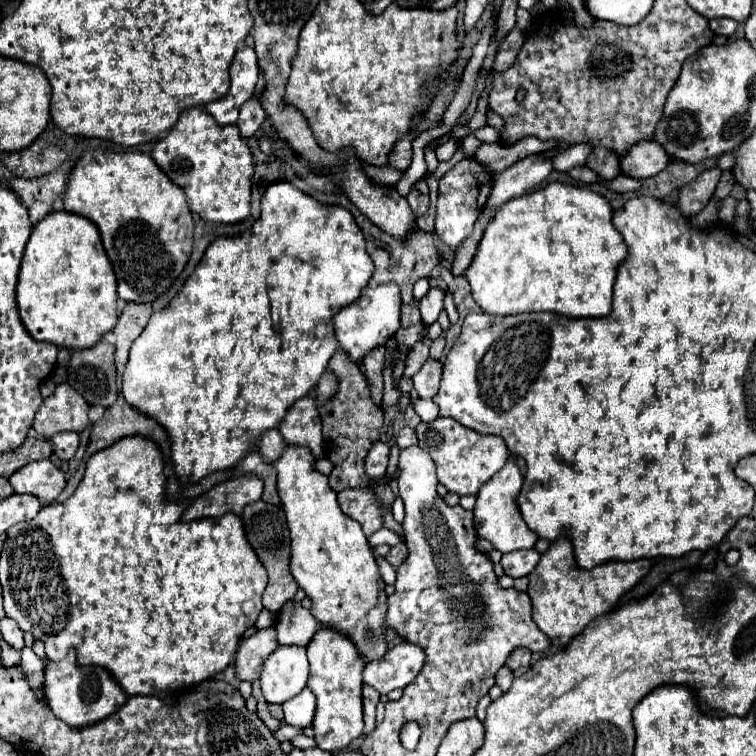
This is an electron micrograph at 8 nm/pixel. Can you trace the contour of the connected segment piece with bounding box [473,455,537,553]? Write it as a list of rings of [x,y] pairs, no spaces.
[[[509,455],[505,467],[499,473],[495,473],[493,479],[489,479],[477,493],[477,505],[473,509],[477,535],[491,541],[495,549],[501,553],[511,553],[517,549],[531,549],[537,541],[537,535],[527,527],[527,523],[523,521],[519,513],[517,497],[521,493],[521,485],[523,485],[523,477],[517,467],[517,457]]]

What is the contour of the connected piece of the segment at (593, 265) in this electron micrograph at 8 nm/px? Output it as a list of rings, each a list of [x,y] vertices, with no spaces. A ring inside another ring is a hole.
[[[553,181],[549,183],[547,187],[537,189],[537,191],[531,191],[531,193],[525,193],[523,197],[519,199],[511,199],[509,203],[505,203],[497,213],[495,217],[489,221],[489,225],[485,227],[485,233],[479,241],[479,247],[477,247],[477,253],[473,257],[473,263],[469,265],[469,269],[465,271],[467,279],[469,279],[469,285],[471,285],[471,295],[475,299],[475,303],[489,315],[519,315],[519,313],[537,313],[537,311],[555,311],[555,313],[561,313],[565,317],[605,317],[611,313],[611,295],[613,295],[613,281],[615,281],[615,271],[617,271],[617,265],[627,257],[627,245],[621,237],[621,233],[613,227],[611,223],[611,205],[609,201],[591,191],[587,187],[579,187],[573,185],[564,185],[559,181]]]

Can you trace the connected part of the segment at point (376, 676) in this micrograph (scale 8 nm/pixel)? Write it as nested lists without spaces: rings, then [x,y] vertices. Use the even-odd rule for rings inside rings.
[[[403,641],[391,647],[381,659],[369,661],[363,669],[363,681],[381,695],[387,695],[393,689],[405,689],[417,677],[423,663],[423,649]]]

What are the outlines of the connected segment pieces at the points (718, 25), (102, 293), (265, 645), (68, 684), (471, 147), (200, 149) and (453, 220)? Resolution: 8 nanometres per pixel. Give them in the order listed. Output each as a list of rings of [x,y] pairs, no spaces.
[[[713,19],[709,21],[709,27],[716,35],[731,36],[735,33],[738,23],[731,21],[731,19]]]
[[[53,211],[33,227],[18,274],[17,309],[31,337],[67,349],[93,347],[115,327],[117,278],[89,219]]]
[[[265,627],[247,637],[235,657],[235,667],[237,667],[237,677],[241,681],[255,681],[259,679],[263,661],[267,659],[269,653],[273,653],[279,647],[277,643],[277,633],[275,627]]]
[[[73,649],[61,661],[51,661],[45,667],[45,693],[51,711],[71,727],[87,727],[93,721],[101,721],[127,701],[127,693],[119,687],[119,683],[115,683],[107,669],[97,665],[79,665]]]
[[[467,135],[461,139],[461,149],[465,151],[465,157],[473,157],[473,153],[479,145],[481,145],[481,141],[475,135]]]
[[[191,107],[179,115],[167,137],[153,147],[151,157],[185,191],[191,213],[197,213],[203,221],[237,223],[249,217],[253,157],[237,125],[217,125],[203,107]]]
[[[463,159],[443,175],[439,185],[437,213],[435,213],[435,233],[453,253],[459,251],[463,239],[473,231],[473,225],[489,197],[489,191],[491,191],[491,175],[475,159]]]

